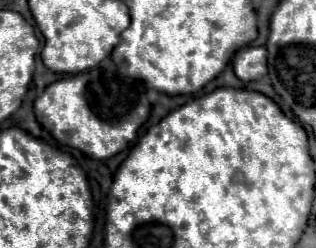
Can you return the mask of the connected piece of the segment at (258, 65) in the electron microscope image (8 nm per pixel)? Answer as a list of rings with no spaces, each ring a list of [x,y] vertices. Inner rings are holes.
[[[242,47],[234,59],[234,73],[240,81],[248,83],[266,75],[266,51],[264,47]]]

